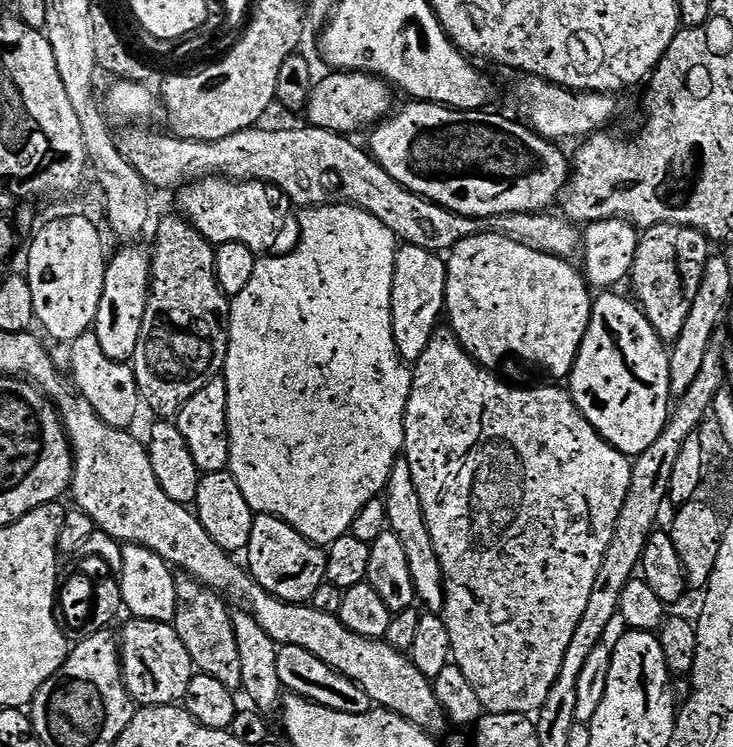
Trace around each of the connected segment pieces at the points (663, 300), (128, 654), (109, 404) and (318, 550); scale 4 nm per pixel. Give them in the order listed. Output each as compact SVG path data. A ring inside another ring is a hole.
M656 224L647 229L641 237L638 255L631 270L630 282L633 282L636 288L637 296L635 297L642 310L666 344L672 344L672 341L675 343L679 339L694 300L698 296L704 278L704 267L710 257L708 247L710 247L710 241L703 232L698 232L695 228L682 228L679 225Z
M129 619L124 637L118 640L120 672L124 676L124 689L137 705L175 705L183 701L194 675L194 665L182 638L178 638L172 624L153 620Z
M89 330L71 341L70 362L74 370L73 385L77 393L102 417L111 428L125 431L135 422L142 401L137 388L137 380L131 365L112 360L102 351L95 331Z
M257 515L252 522L246 557L247 571L274 598L291 604L311 601L320 584L325 583L324 567L327 557L323 547L310 544L284 520L276 516Z

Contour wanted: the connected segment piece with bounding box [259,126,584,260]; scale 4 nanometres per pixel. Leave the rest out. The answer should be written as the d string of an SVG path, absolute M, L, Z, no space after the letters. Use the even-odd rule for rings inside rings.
M303 126L288 130L264 128L260 179L275 188L282 188L289 200L298 208L320 207L326 204L352 203L357 208L374 214L379 221L407 245L412 244L435 253L452 250L458 242L482 233L494 232L510 237L551 256L572 260L581 247L584 236L571 221L548 212L512 212L510 215L472 217L458 215L448 208L435 204L416 192L403 187L390 178L371 155L356 146L343 133L326 128Z

